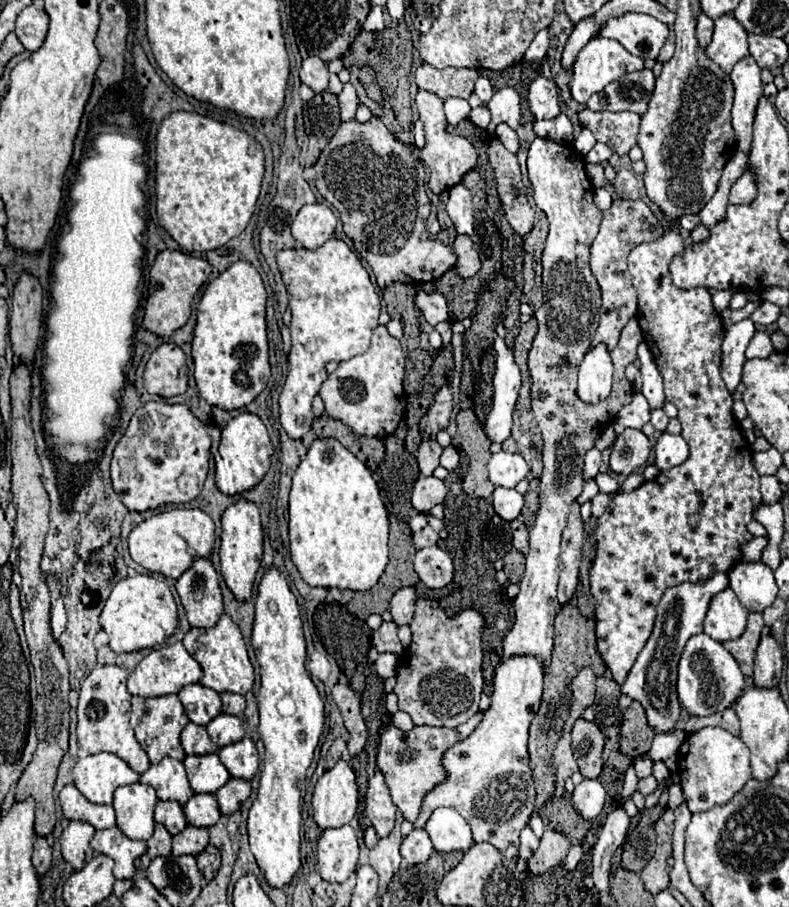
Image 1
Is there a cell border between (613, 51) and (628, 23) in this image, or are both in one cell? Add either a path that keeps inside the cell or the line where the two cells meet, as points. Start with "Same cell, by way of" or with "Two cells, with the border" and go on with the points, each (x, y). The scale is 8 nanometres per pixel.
Two cells, with the border (597, 37), (616, 40), (627, 52), (640, 56), (644, 61)

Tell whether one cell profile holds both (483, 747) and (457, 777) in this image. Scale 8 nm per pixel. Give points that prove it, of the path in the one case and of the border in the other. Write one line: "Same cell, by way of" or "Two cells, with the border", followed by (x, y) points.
Same cell, by way of (470, 763)

